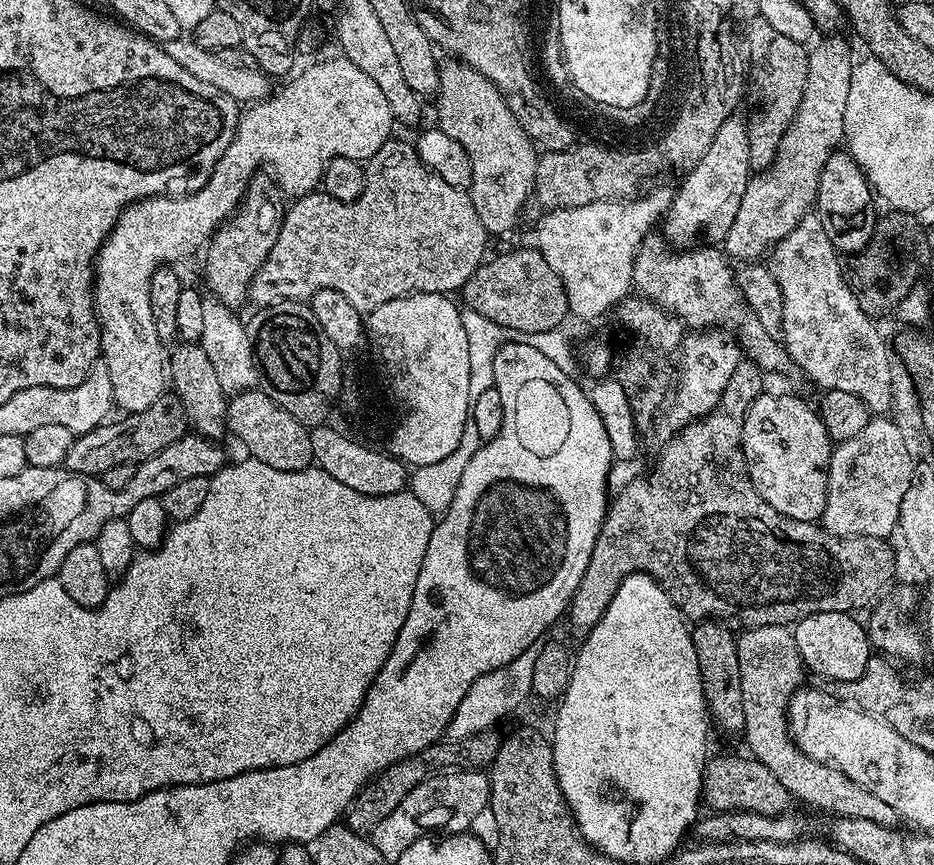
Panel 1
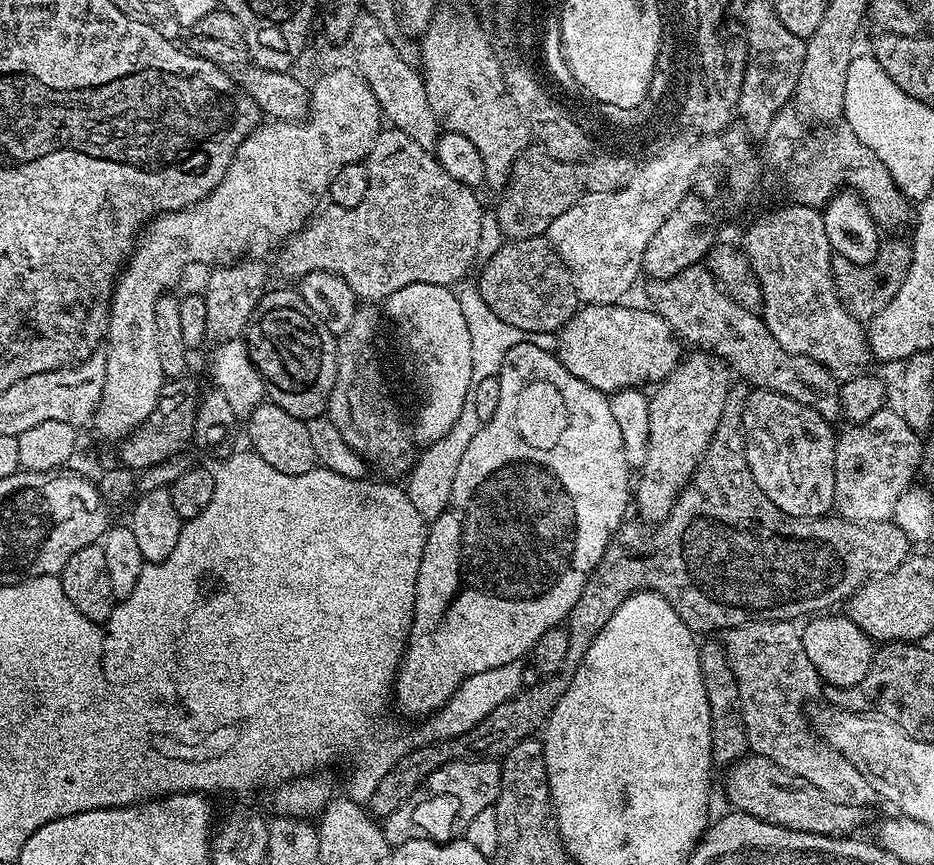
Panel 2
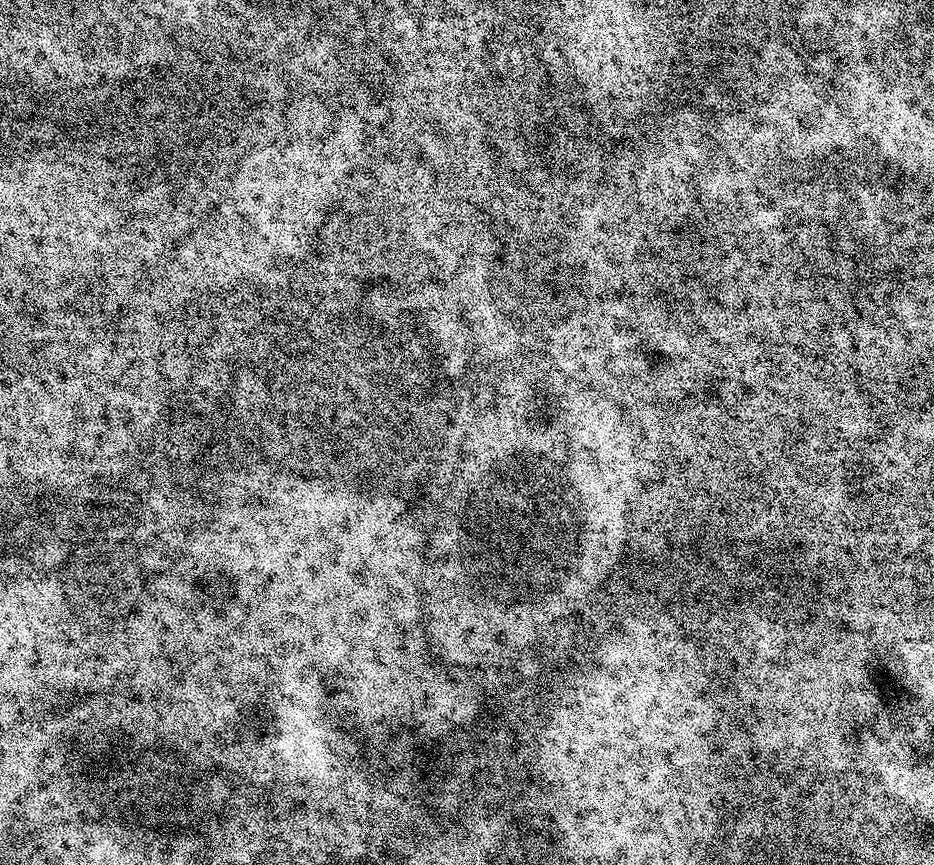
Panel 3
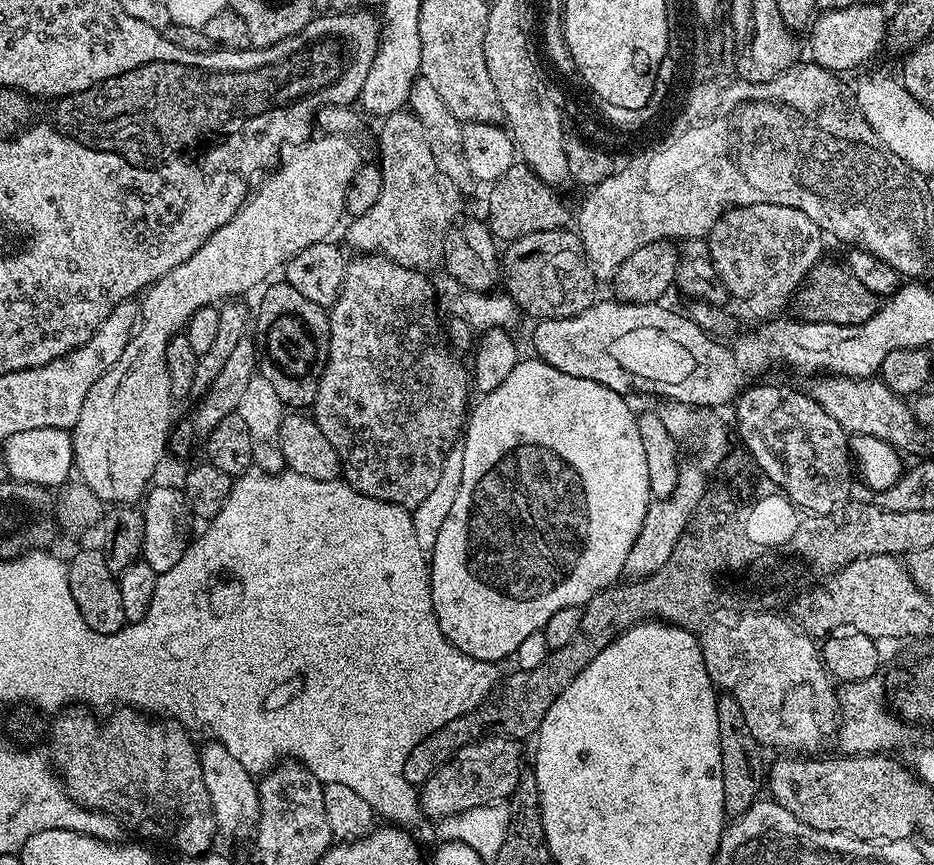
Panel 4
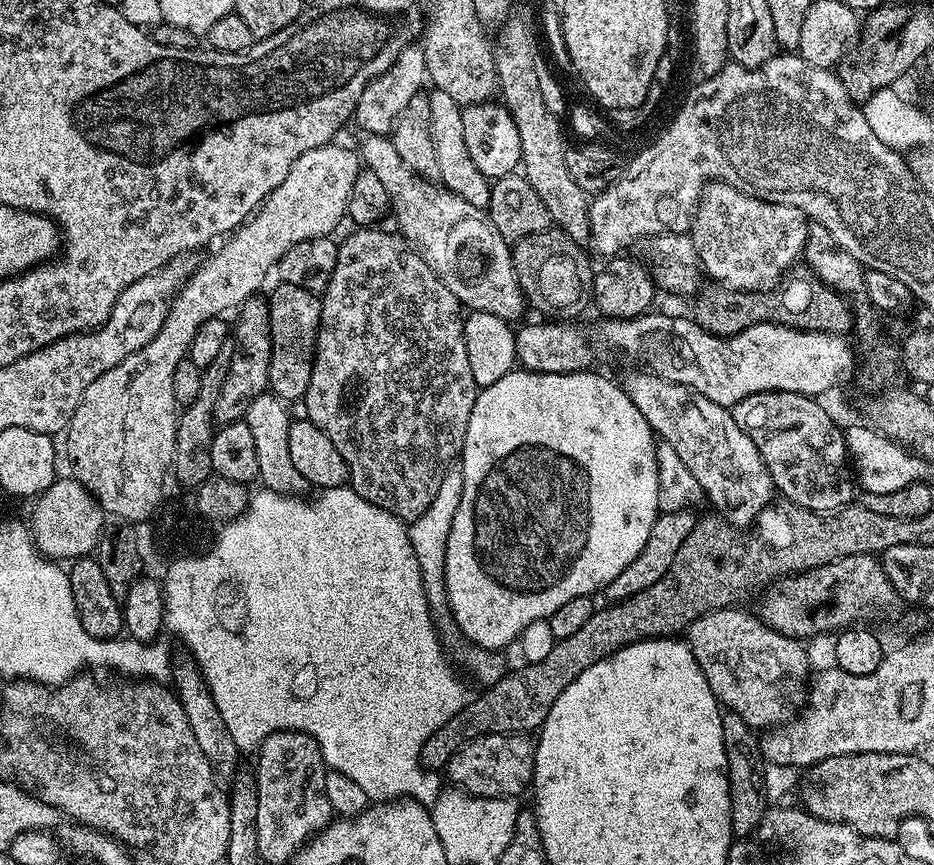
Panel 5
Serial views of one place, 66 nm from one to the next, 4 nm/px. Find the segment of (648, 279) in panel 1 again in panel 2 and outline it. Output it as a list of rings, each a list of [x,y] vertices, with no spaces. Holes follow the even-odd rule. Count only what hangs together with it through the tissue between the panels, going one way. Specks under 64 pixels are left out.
[[[703,263],[690,266],[665,280],[649,279],[647,283],[651,311],[657,312],[685,345],[692,344],[688,346],[721,356],[729,369],[753,389],[768,388],[786,398],[794,398],[794,402],[810,406],[829,422],[841,419],[841,385],[836,377],[809,356],[782,350],[782,346],[774,342],[774,334],[770,334],[763,319],[757,313],[743,309]]]

